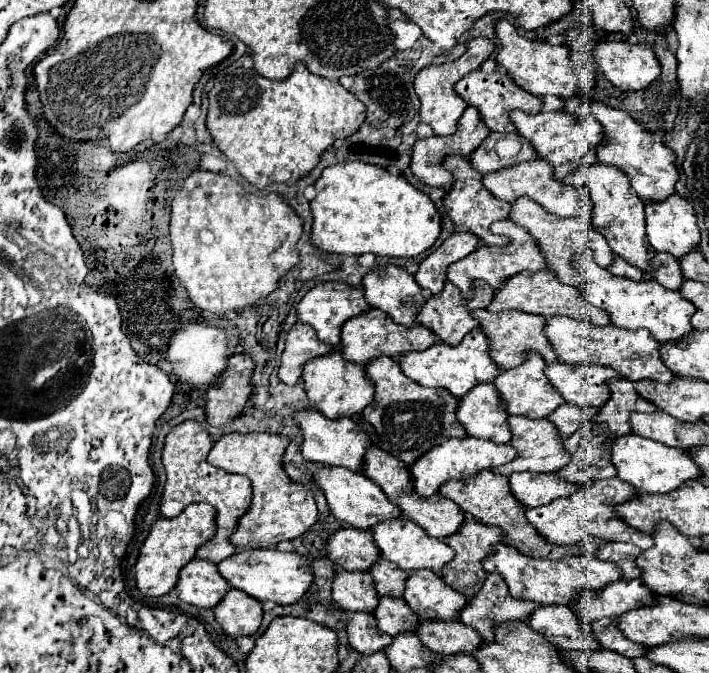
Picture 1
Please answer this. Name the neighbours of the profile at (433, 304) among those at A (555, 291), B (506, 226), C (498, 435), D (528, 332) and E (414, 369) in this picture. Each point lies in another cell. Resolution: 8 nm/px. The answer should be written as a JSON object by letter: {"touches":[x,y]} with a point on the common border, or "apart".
{"A":{"touches":[491,299]},"B":{"touches":[470,286]},"C":"apart","D":{"touches":[474,317]},"E":{"touches":[460,341]}}

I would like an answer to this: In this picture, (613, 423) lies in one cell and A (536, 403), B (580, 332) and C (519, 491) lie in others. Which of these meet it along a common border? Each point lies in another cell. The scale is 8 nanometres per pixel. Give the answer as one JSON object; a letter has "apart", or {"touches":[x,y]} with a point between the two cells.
{"A":"apart","B":{"touches":[626,378]},"C":{"touches":[564,480]}}

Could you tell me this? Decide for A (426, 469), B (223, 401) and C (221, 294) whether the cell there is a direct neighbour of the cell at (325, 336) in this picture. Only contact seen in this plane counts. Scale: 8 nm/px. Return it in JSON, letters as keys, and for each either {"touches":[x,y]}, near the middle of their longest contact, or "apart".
{"A":"apart","B":"apart","C":"apart"}

